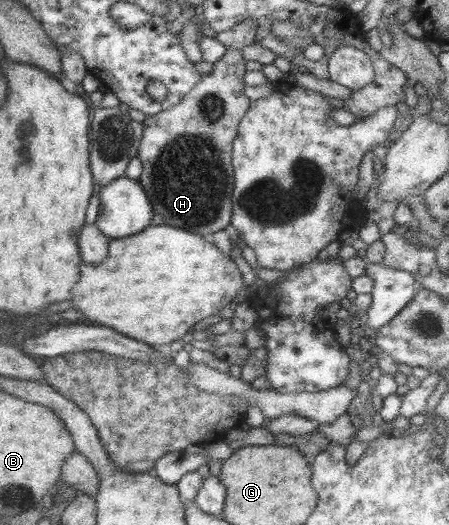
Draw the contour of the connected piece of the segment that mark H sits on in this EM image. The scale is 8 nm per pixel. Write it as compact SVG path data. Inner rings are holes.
M226 48L222 57L214 63L211 72L201 74L198 83L189 93L186 93L186 96L169 109L146 116L141 123L142 135L136 156L141 163L141 173L140 179L136 180L144 187L143 190L152 205L152 211L162 217L164 225L209 238L214 232L224 230L230 222L231 144L250 101L243 93L243 77L246 72L244 63L240 50Z

